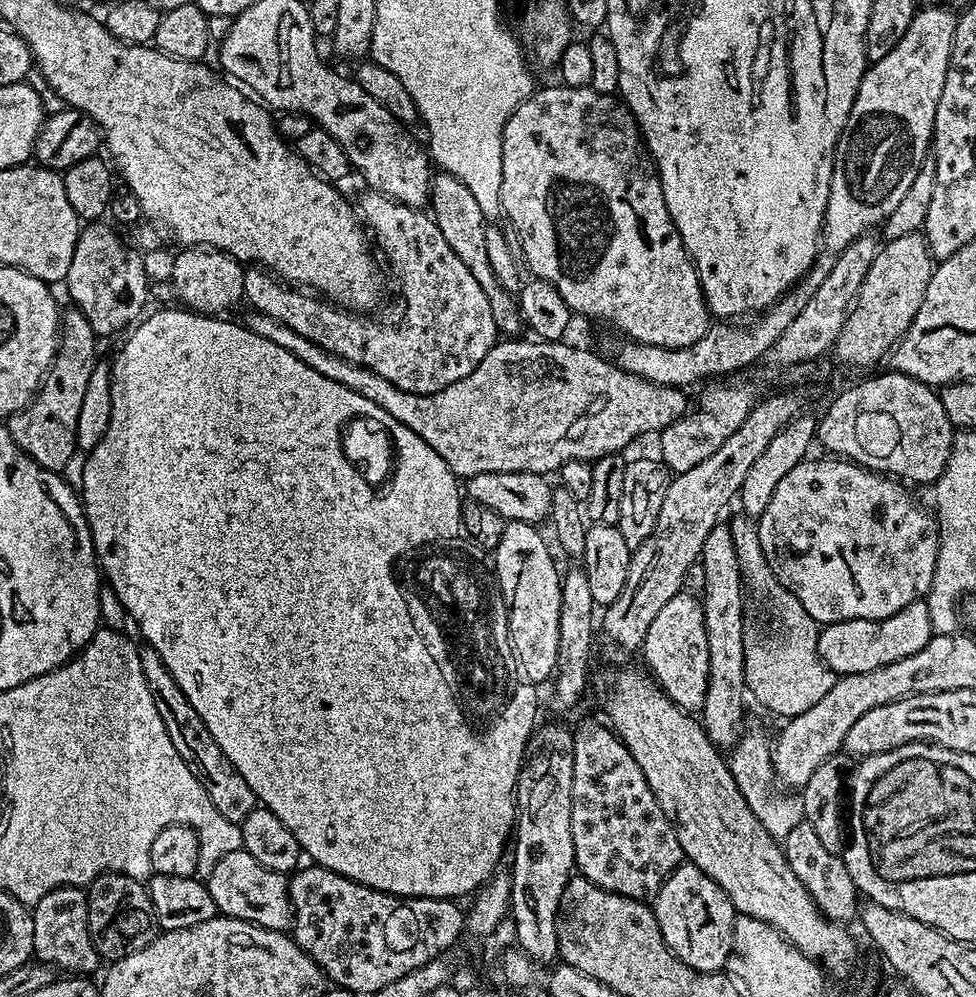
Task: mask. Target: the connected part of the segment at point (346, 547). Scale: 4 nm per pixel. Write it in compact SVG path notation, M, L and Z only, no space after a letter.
M172 306L161 307L164 309L154 313L153 316L145 315L127 333L129 336L125 338L124 345L117 350L116 357L110 360L112 370L110 426L106 430L106 434L102 434L102 442L98 442L98 446L94 446L87 453L82 486L78 490L82 497L84 513L88 519L88 529L92 531L92 545L107 587L108 584L112 587L113 594L120 599L120 604L128 611L129 618L140 627L141 634L148 639L145 640L147 647L158 650L166 670L170 670L170 674L174 674L174 682L178 682L178 686L182 686L182 694L186 694L186 698L190 698L190 706L194 706L194 710L198 710L198 718L202 718L202 722L206 722L206 730L210 730L210 734L214 734L214 742L218 742L218 746L222 746L222 754L226 754L226 758L230 758L230 762L234 762L234 770L238 770L238 774L242 774L242 778L246 778L246 783L250 785L250 790L254 790L257 801L274 814L278 814L278 818L282 818L282 826L286 826L286 830L290 830L290 834L294 834L294 838L298 838L303 855L309 861L319 864L322 868L328 868L331 872L336 872L348 880L364 884L379 892L386 892L390 896L405 898L425 896L431 900L451 900L475 893L501 867L500 859L503 856L505 859L506 849L509 847L510 837L513 835L514 825L518 819L518 805L514 799L516 777L519 776L526 759L524 747L527 746L528 739L532 736L532 727L536 724L537 689L529 684L523 691L516 692L516 700L512 700L512 704L508 708L508 720L500 720L500 728L492 728L492 732L488 732L488 736L484 736L484 740L476 740L476 736L472 736L472 732L468 732L468 728L464 728L464 720L460 720L460 712L456 712L456 704L452 704L452 696L448 696L448 688L444 688L444 680L440 680L442 673L436 672L436 664L432 664L428 652L423 652L420 635L412 629L412 624L408 624L408 612L404 612L400 592L396 592L396 584L392 584L392 576L388 576L388 564L392 564L396 552L405 552L408 544L420 544L422 538L428 540L438 528L452 528L452 488L458 483L458 478L452 473L450 466L446 466L442 454L438 454L438 450L434 450L434 446L422 442L422 438L418 438L418 434L414 434L414 430L396 424L391 433L394 449L392 471L383 486L373 487L357 468L348 468L348 464L344 464L346 454L342 435L344 427L351 420L372 418L377 415L378 410L374 406L374 402L370 402L370 398L362 398L362 394L354 394L354 390L346 390L346 386L342 386L338 382L330 382L330 378L322 378L322 374L318 374L318 370L310 370L310 366L306 366L306 362L294 358L294 354L290 354L290 350L282 350L282 346L274 346L274 342L254 334L249 328L244 327L243 323L231 324L228 318L221 318L219 315L206 316L185 310L180 306L168 307Z

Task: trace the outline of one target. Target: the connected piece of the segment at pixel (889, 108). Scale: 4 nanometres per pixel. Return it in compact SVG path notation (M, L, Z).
M937 6L937 8L921 7L915 18L910 22L906 34L876 64L869 64L864 73L862 82L858 84L858 94L854 96L854 106L850 106L850 118L846 118L846 126L840 135L840 141L836 143L836 157L832 163L832 181L830 182L830 198L824 215L824 231L822 233L823 251L817 255L816 262L811 270L803 276L797 284L788 292L785 292L771 308L763 314L757 315L756 320L743 332L735 328L732 322L716 322L708 329L698 342L694 342L685 348L659 348L653 344L637 344L624 342L620 348L618 363L622 370L626 370L635 376L641 376L643 380L654 381L655 384L670 385L672 387L687 388L686 386L696 380L708 378L722 378L726 372L736 372L739 368L748 368L756 359L767 357L770 346L782 338L786 326L802 314L806 302L814 298L814 290L826 282L826 274L836 261L836 253L840 252L850 242L854 242L859 236L869 235L872 227L883 225L884 220L898 206L898 201L904 197L906 190L914 182L922 162L930 155L932 142L932 127L938 110L938 98L942 98L942 86L946 82L946 70L950 66L952 57L952 43L956 33L958 16L953 9Z

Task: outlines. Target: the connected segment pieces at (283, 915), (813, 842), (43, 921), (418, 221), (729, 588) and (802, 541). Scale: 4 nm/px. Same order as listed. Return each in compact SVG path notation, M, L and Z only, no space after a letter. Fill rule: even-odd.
M243 850L226 854L226 858L218 858L218 866L214 866L206 878L210 898L214 898L219 915L283 933L287 933L292 926L292 899L288 893L288 881L285 873L266 870L262 862L257 862Z
M801 820L798 826L794 826L794 830L790 830L788 836L783 837L782 847L790 870L794 870L794 874L798 874L798 882L802 882L802 886L806 886L810 898L814 898L818 910L827 920L833 920L835 924L844 924L849 922L848 920L854 919L855 916L857 919L856 883L854 878L850 878L850 870L844 865L843 855L826 850L826 846L822 846L818 833L815 832L814 826L810 826L808 820Z
M83 887L55 888L50 890L31 909L34 922L35 959L39 963L51 966L64 974L92 974L99 964L101 956L96 953L94 942L88 929L88 894Z
M368 190L365 193L358 203L358 212L374 237L375 247L380 247L388 255L392 272L400 279L400 296L404 299L400 320L375 320L372 314L345 310L319 295L309 294L299 287L281 282L273 273L259 266L249 267L245 271L244 300L249 309L274 318L282 326L288 326L295 333L302 334L302 338L308 338L338 358L374 370L374 374L382 374L386 382L394 382L394 386L402 390L414 394L434 394L456 380L461 380L467 372L472 372L474 366L478 366L478 362L482 362L482 358L486 358L489 350L498 343L494 314L490 314L490 302L486 302L482 286L478 286L474 274L466 270L462 258L450 250L446 238L442 238L442 230L438 230L435 220L427 211L399 204L380 192Z
M727 523L716 524L706 538L700 551L699 563L705 568L705 586L702 589L702 603L704 605L704 625L708 631L708 649L710 650L710 674L708 675L708 689L702 709L702 723L704 732L710 742L721 750L731 750L740 741L744 728L744 698L746 689L743 672L743 634L746 627L744 620L744 596L746 587L741 576L738 555L735 554L734 539Z
M805 458L801 464L794 466L794 470L790 470L790 474L786 474L786 478L782 478L782 482L778 482L770 498L770 506L766 506L766 510L758 517L762 550L778 582L786 590L793 592L794 597L798 598L806 608L807 614L810 614L810 617L820 626L833 624L839 620L885 620L890 618L890 614L898 614L898 610L910 606L916 600L924 600L932 585L934 566L940 559L940 534L937 521L931 515L928 517L916 505L915 498L904 489L907 487L903 483L887 475L862 468L843 458L812 459Z

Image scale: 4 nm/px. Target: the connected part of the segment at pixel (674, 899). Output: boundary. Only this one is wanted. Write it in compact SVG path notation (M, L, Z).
M685 862L668 875L656 895L654 911L666 946L679 960L689 964L696 972L719 972L727 965L738 913L725 892L702 870L698 870L698 866Z

